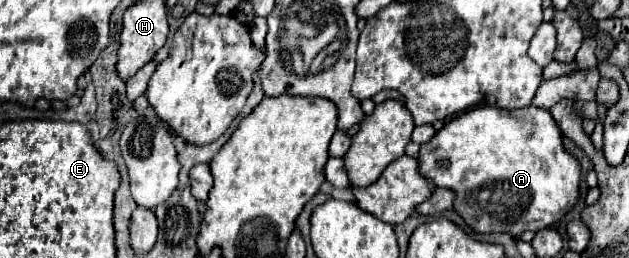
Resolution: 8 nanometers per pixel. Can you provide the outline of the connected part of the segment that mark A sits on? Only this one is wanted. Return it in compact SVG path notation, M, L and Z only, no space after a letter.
M534 105L518 111L504 111L498 107L478 107L464 111L450 123L446 123L426 145L420 155L422 175L432 179L436 187L448 187L456 191L454 209L458 215L480 233L510 233L520 237L524 231L540 231L552 227L580 199L580 161L566 151L562 131L550 111Z

